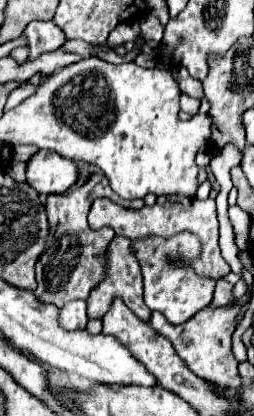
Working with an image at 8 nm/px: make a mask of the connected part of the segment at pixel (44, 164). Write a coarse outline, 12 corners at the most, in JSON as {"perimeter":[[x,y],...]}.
{"perimeter":[[40,150],[28,162],[28,184],[40,194],[64,194],[78,164]]}

